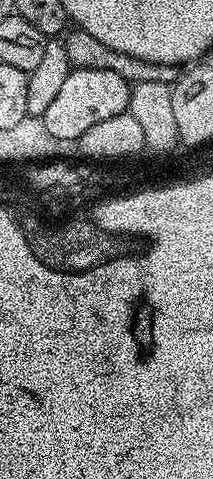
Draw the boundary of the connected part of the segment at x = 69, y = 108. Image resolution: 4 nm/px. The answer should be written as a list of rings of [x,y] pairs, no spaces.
[[[75,67],[64,78],[64,87],[56,99],[48,105],[48,110],[41,116],[52,137],[76,142],[85,132],[92,130],[100,122],[108,118],[116,118],[116,114],[127,111],[130,106],[130,90],[132,84],[120,78],[114,70],[98,70]]]

